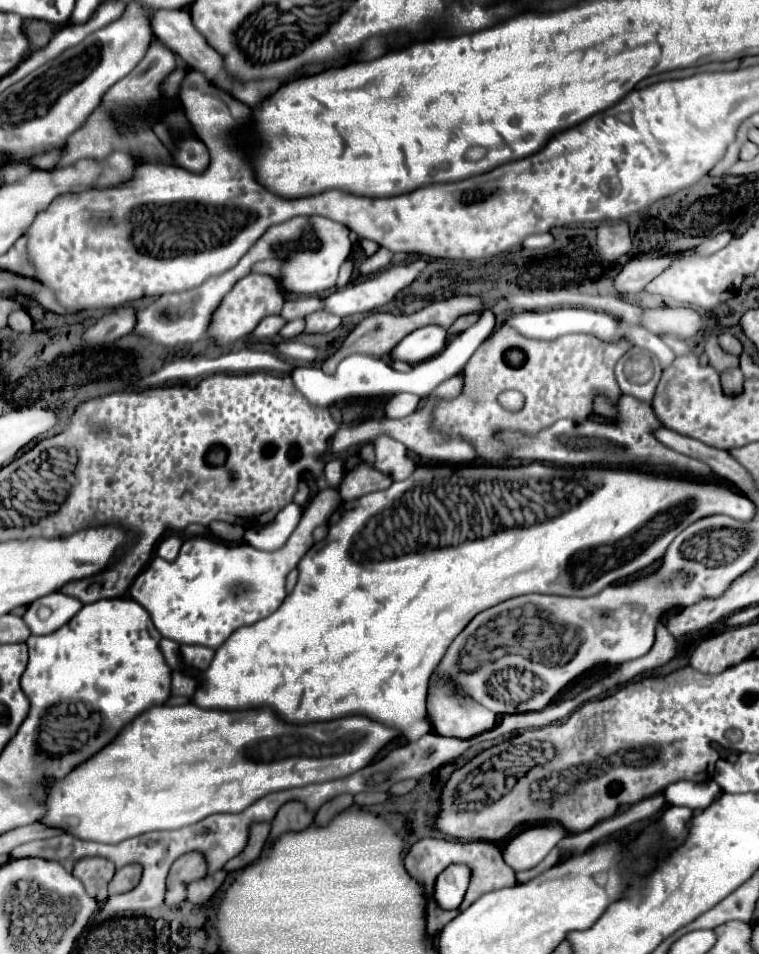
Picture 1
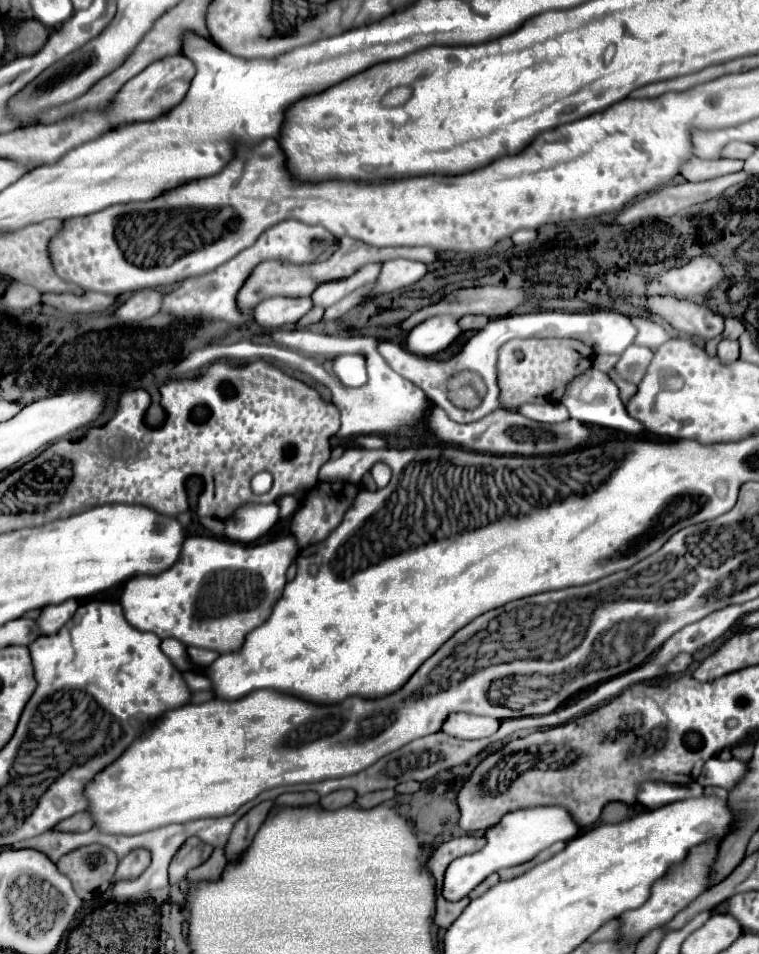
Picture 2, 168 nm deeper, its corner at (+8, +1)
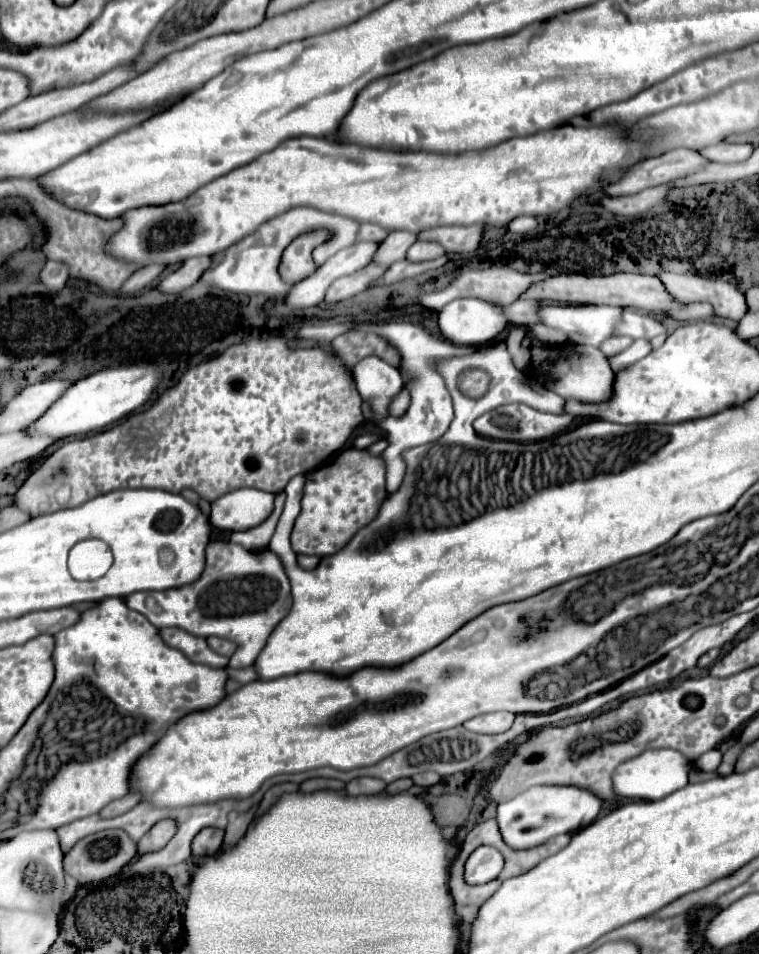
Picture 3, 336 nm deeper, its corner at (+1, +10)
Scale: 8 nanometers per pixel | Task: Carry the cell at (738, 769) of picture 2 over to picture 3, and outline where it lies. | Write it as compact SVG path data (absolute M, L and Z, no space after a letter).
M712 749L712 751L704 753L704 755L696 761L696 767L702 769L702 771L716 771L720 763L722 763L722 753L720 753L718 749Z

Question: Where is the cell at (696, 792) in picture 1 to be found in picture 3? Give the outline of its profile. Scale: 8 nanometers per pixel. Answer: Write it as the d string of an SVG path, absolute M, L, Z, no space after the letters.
M648 749L648 751L640 753L638 757L618 765L618 769L614 771L614 777L612 777L614 791L626 799L658 801L658 799L668 797L670 793L682 789L684 785L688 785L688 771L690 771L690 763L686 761L686 757L682 753L678 753L674 749Z

